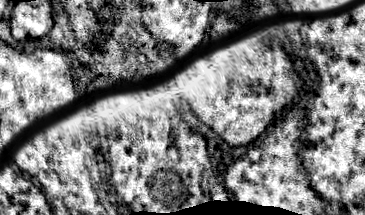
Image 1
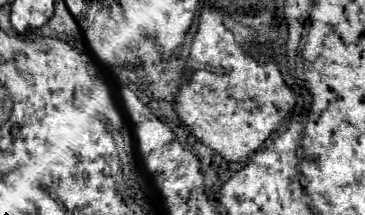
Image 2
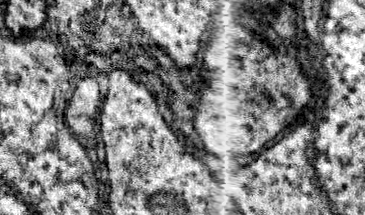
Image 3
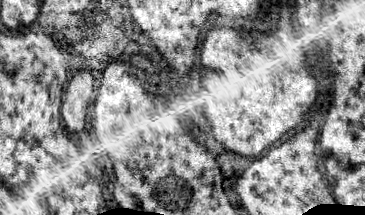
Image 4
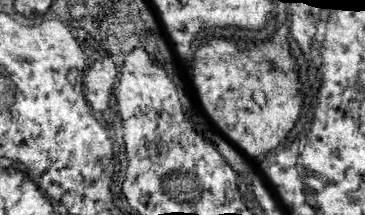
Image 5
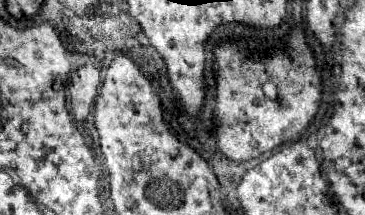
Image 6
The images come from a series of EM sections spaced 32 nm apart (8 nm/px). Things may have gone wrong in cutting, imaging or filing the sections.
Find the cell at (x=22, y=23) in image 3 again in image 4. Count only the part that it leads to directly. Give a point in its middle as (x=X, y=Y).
(x=19, y=9)

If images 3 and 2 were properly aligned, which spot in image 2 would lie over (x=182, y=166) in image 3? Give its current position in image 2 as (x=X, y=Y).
(x=169, y=158)

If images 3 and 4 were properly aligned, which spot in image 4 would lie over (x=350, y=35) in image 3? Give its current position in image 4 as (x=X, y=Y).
(x=352, y=40)

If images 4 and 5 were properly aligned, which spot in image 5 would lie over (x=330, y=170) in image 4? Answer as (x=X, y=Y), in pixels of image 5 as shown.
(x=308, y=184)

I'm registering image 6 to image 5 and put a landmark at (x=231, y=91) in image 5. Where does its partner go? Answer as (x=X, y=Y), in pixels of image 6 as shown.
(x=243, y=84)

